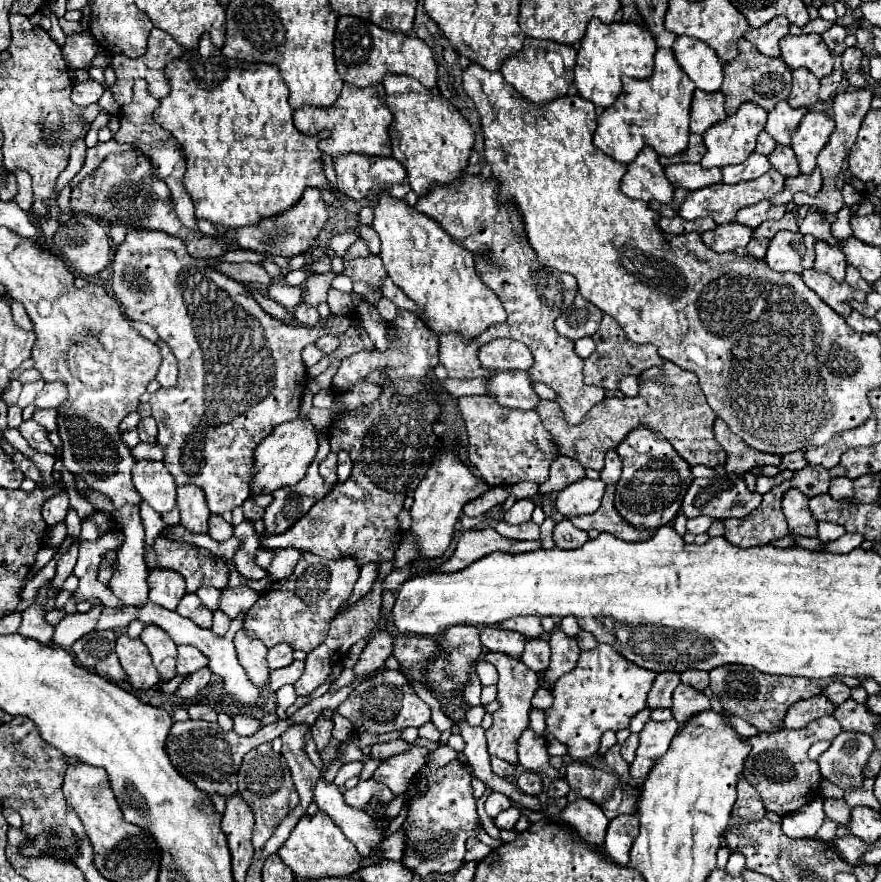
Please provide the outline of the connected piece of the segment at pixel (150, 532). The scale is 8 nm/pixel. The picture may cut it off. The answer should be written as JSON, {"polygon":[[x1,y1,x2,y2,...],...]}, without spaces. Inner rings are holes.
{"polygon":[[144,502,140,504,140,512,142,512,142,526,146,530,146,546,144,548,150,552,154,546,154,540,164,530,164,522,162,522,160,514,156,514,156,510,150,510,150,506,146,506]]}

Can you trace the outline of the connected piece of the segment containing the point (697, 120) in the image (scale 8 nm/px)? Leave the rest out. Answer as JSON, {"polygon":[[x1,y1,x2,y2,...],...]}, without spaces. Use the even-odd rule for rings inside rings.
{"polygon":[[696,90,690,110,690,132,702,134,716,122,724,120,726,118,724,104,726,104,726,96,720,90,712,94]]}

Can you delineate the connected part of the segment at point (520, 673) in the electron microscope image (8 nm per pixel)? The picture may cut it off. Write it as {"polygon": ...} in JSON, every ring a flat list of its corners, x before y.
{"polygon":[[484,652,482,660,496,666,496,670,500,674,500,680,498,680,500,710,494,712,494,724,486,730,488,752,490,752,490,756,502,758,510,764,518,764,518,760,516,760,516,738,528,726,530,698,534,696,534,692,538,688,538,674,534,670,530,670,528,666,524,666,524,662,520,662,518,658,510,658,508,654,502,654,502,652]]}

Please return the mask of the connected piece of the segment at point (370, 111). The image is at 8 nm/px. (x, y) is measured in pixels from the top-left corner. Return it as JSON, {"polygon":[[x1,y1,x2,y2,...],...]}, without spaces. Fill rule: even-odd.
{"polygon":[[344,84,340,98,330,108,316,108,316,106,300,106,294,110,294,124,298,130,310,136,326,136,320,138,318,146,322,152,330,156,346,154,346,152,360,152,370,156,390,156,390,136,388,126,392,122,392,112,384,100,384,86,368,86,356,88,354,84]]}

